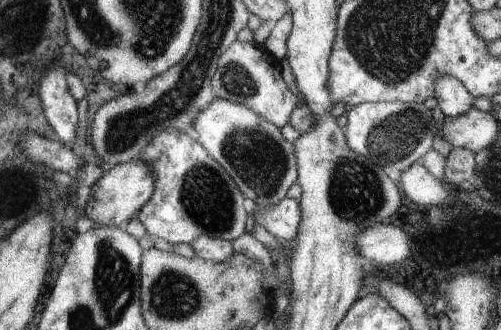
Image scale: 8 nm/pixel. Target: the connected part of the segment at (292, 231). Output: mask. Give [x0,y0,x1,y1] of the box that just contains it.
[253,197,302,242]

